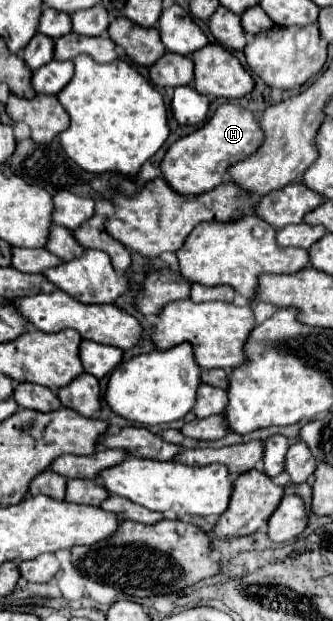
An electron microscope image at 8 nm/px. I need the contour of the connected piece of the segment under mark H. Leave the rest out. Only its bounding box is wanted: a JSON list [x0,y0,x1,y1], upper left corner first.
[161,103,263,195]

